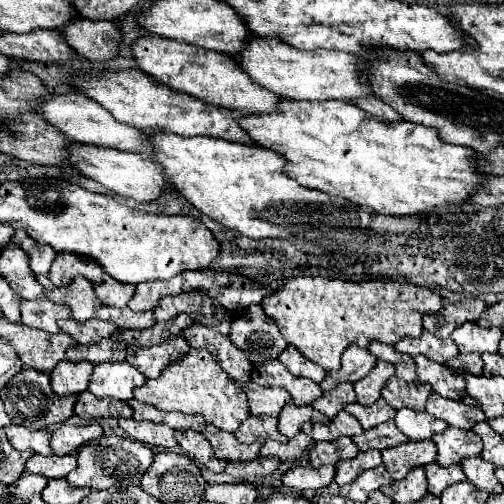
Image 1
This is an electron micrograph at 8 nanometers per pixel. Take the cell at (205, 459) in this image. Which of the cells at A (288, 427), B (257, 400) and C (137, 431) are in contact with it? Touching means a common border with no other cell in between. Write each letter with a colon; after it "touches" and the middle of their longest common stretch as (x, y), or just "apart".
A: apart
B: apart
C: touches (176, 440)

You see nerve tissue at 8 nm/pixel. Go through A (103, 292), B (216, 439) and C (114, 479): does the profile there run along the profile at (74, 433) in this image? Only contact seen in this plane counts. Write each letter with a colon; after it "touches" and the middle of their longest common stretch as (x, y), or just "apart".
A: apart
B: apart
C: touches (87, 443)

